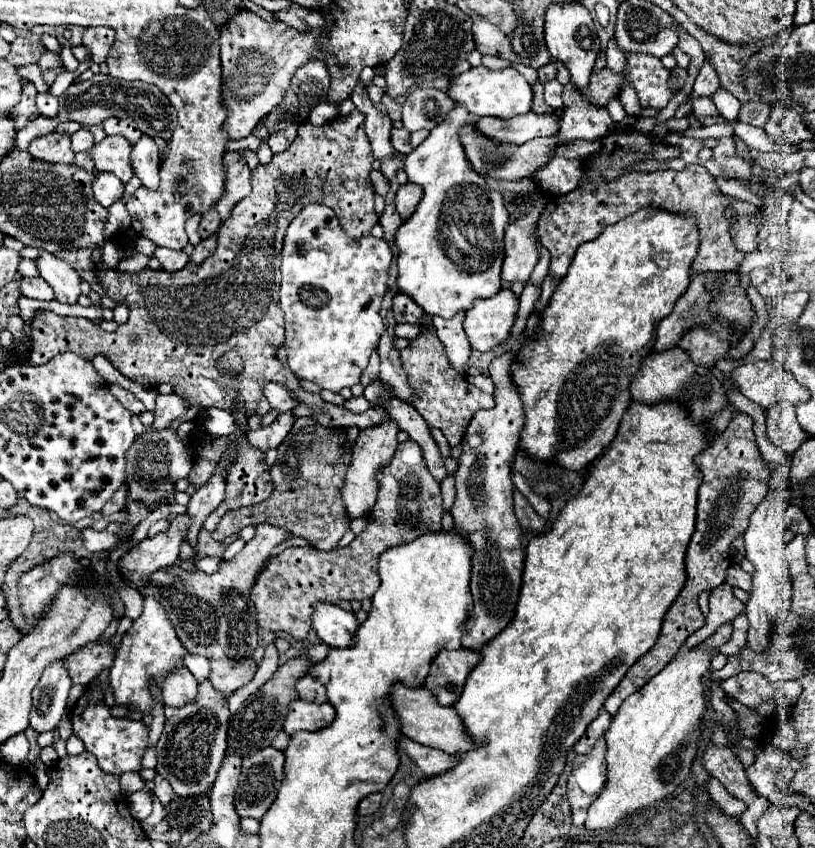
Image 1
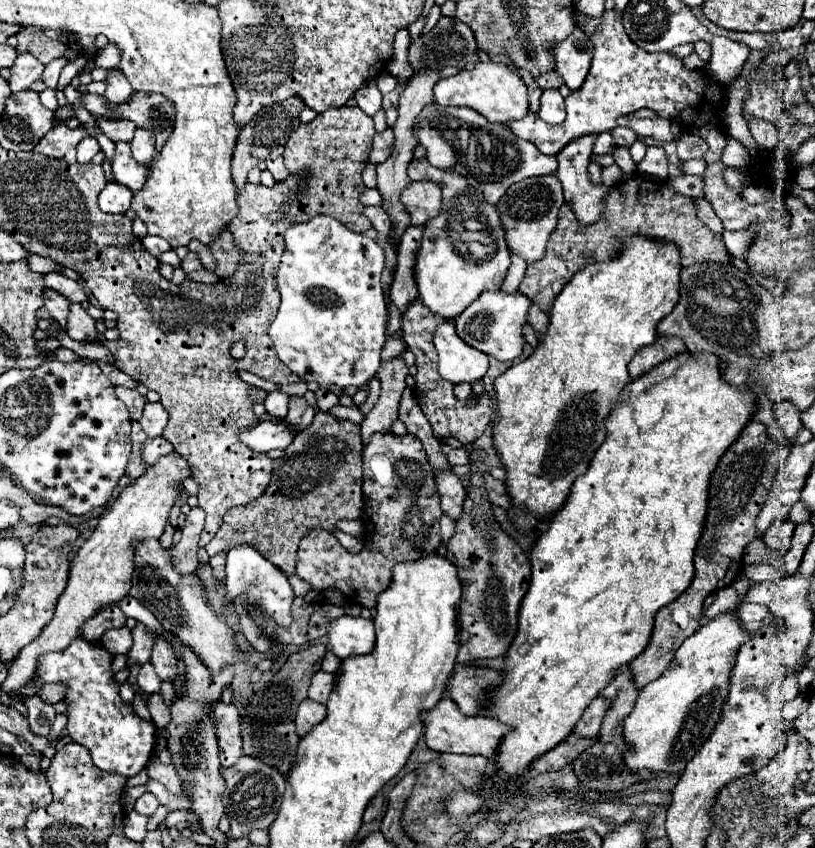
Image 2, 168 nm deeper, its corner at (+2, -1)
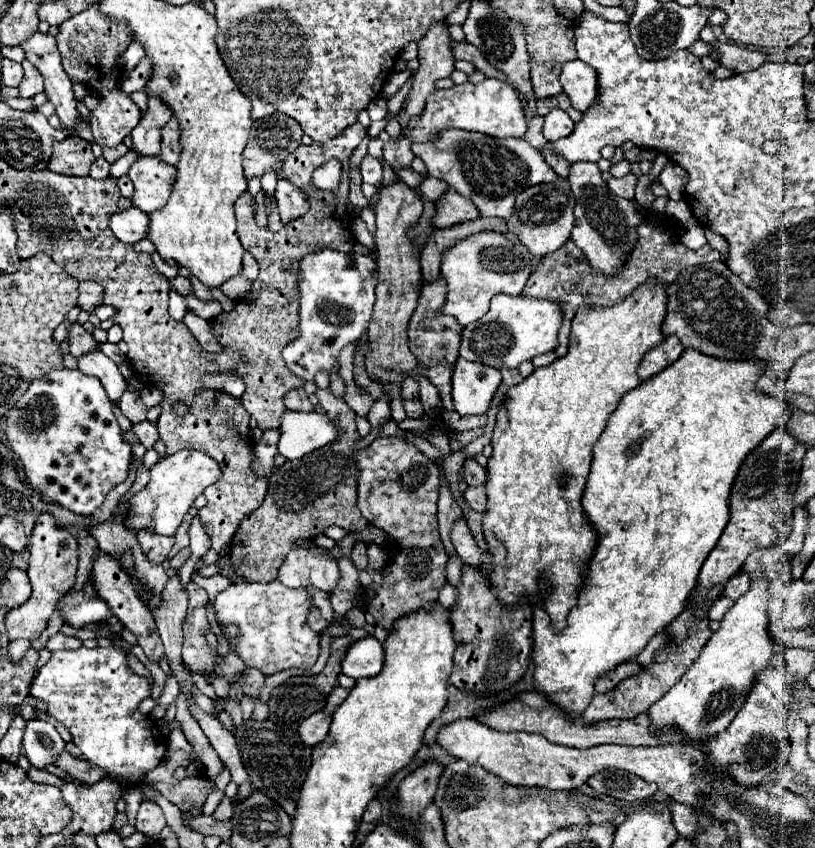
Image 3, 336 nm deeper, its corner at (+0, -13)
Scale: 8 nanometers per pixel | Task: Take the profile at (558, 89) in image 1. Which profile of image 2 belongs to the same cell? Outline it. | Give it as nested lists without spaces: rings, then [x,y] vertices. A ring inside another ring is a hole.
[[[545,90],[541,96],[541,110],[539,118],[543,118],[547,124],[559,124],[565,120],[565,100],[559,94],[559,90]]]

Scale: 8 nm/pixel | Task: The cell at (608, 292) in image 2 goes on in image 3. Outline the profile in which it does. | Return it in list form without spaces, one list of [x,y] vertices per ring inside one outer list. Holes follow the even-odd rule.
[[[647,280],[637,286],[627,298],[615,306],[583,306],[571,322],[569,350],[549,366],[537,368],[517,386],[507,390],[503,408],[499,408],[497,424],[493,430],[493,454],[487,466],[487,500],[489,508],[483,518],[483,534],[493,556],[491,580],[497,598],[505,604],[519,602],[521,596],[537,596],[537,578],[545,574],[553,586],[551,596],[545,600],[545,610],[555,628],[567,624],[567,614],[577,602],[577,588],[581,586],[587,560],[593,554],[597,534],[583,516],[581,496],[589,476],[593,446],[605,430],[609,414],[617,408],[621,396],[641,384],[637,364],[645,352],[663,342],[661,320],[667,308],[665,282]]]

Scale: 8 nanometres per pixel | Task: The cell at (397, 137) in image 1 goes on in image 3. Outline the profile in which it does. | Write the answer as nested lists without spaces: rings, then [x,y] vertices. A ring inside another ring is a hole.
[[[367,154],[361,160],[361,176],[363,176],[363,182],[373,184],[373,186],[381,186],[381,182],[383,182],[383,162],[379,158],[373,158],[373,156]]]

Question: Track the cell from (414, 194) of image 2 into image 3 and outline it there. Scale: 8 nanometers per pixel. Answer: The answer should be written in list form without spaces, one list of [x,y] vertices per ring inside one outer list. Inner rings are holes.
[[[449,188],[437,202],[435,202],[435,216],[431,218],[433,228],[447,228],[453,224],[461,224],[467,220],[477,220],[479,212],[471,200],[459,196],[453,188]]]

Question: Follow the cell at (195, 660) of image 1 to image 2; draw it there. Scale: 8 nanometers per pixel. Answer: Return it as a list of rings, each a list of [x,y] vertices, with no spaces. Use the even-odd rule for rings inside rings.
[[[125,596],[123,600],[119,600],[119,604],[115,604],[115,606],[119,606],[121,610],[123,610],[123,614],[125,616],[129,616],[129,618],[135,618],[135,620],[139,620],[139,622],[143,622],[145,626],[149,626],[149,628],[153,628],[153,630],[157,630],[157,632],[161,632],[169,642],[171,642],[171,636],[161,628],[161,624],[159,624],[159,620],[147,610],[147,608],[143,608],[143,606],[139,606],[139,602],[135,600],[135,598],[131,598],[131,596]]]

